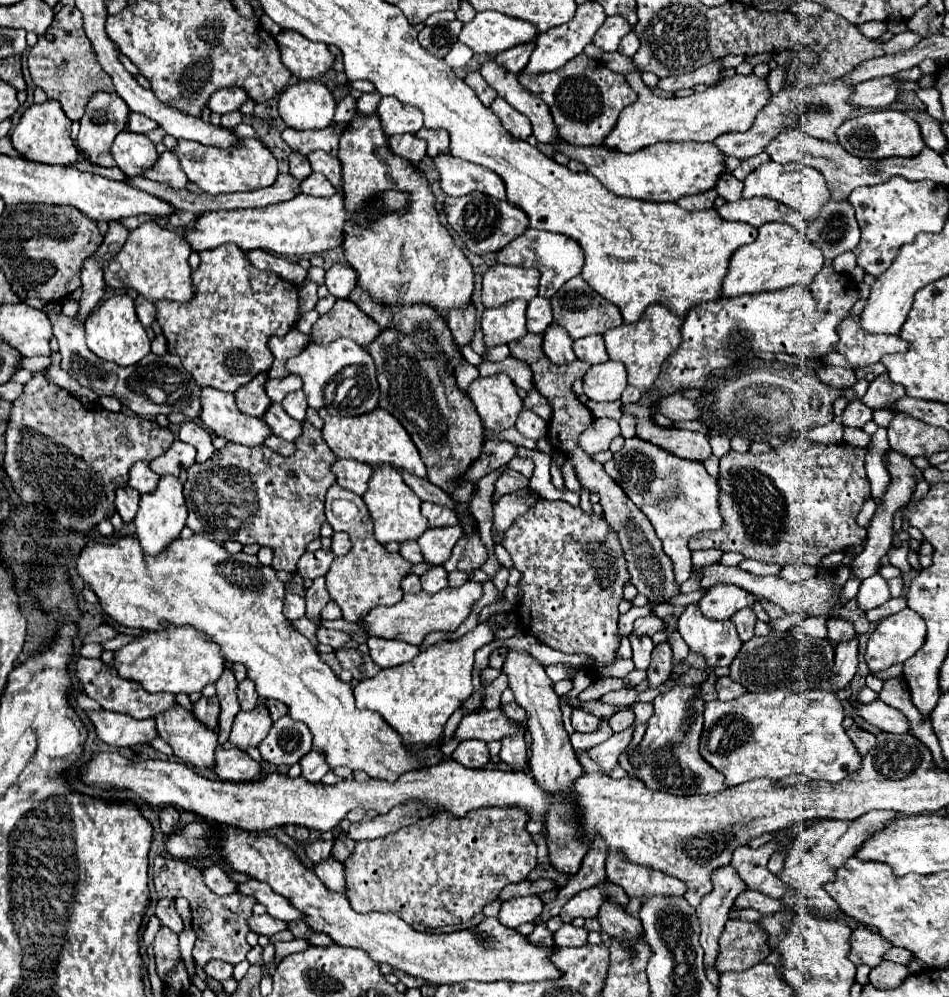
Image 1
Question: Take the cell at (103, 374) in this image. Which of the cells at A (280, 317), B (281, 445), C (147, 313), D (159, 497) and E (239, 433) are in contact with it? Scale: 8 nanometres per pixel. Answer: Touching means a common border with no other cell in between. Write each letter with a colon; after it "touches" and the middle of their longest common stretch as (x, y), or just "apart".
A: touches (184, 368)
B: apart
C: apart
D: apart
E: touches (199, 403)

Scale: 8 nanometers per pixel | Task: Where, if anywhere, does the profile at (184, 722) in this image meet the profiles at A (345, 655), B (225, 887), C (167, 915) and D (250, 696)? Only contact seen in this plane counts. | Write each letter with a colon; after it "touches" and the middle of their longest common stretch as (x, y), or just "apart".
A: apart
B: apart
C: apart
D: apart

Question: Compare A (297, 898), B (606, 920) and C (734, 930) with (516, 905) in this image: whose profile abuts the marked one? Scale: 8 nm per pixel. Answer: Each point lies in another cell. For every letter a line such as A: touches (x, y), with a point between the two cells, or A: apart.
A: touches (505, 924)
B: apart
C: apart

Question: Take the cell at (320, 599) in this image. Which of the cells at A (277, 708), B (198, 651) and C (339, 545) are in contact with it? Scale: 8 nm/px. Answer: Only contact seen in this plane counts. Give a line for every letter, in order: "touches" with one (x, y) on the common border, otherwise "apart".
A: apart
B: apart
C: apart

